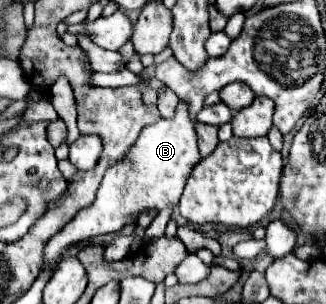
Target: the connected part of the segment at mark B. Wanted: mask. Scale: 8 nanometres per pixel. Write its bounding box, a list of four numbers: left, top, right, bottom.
[45,101,201,267]

